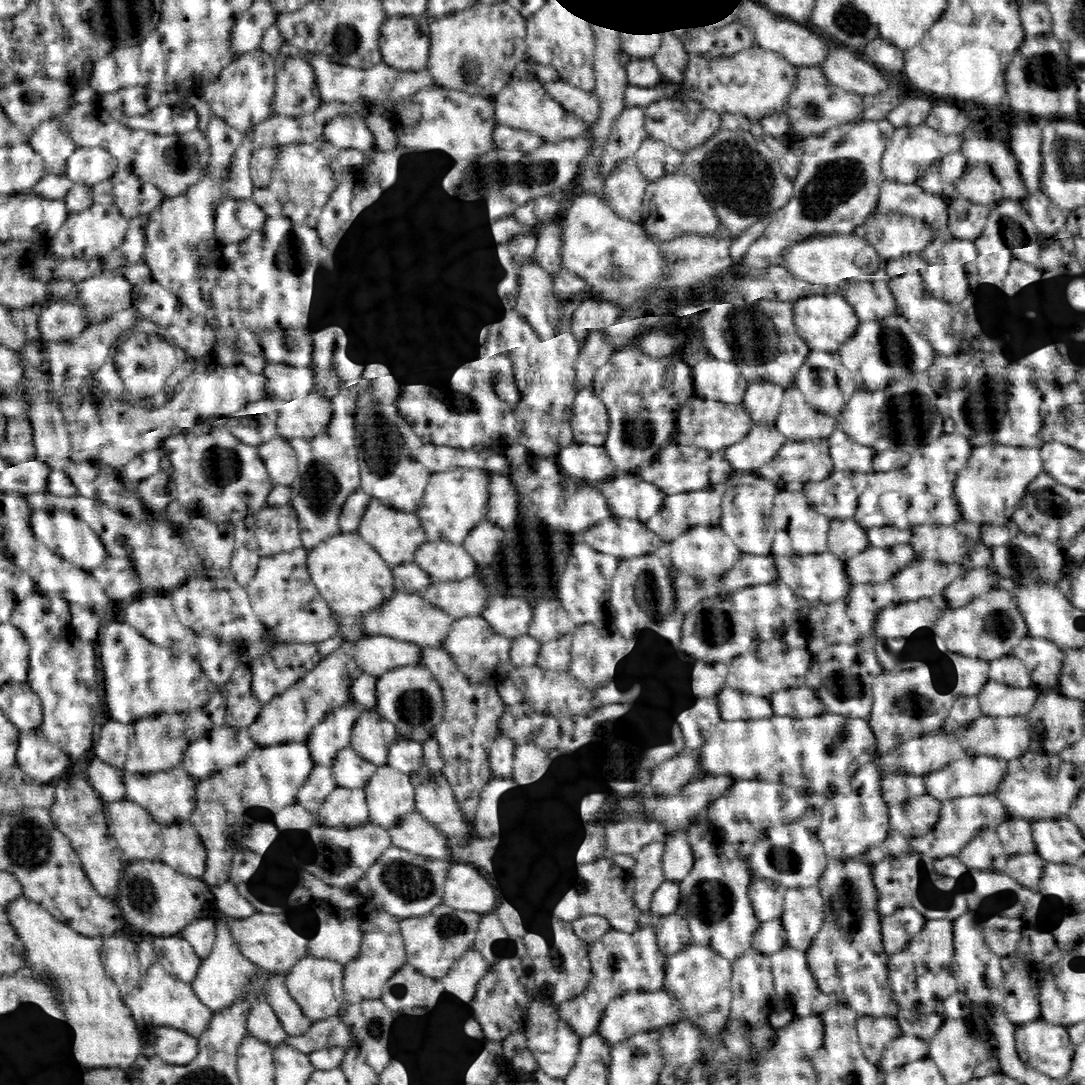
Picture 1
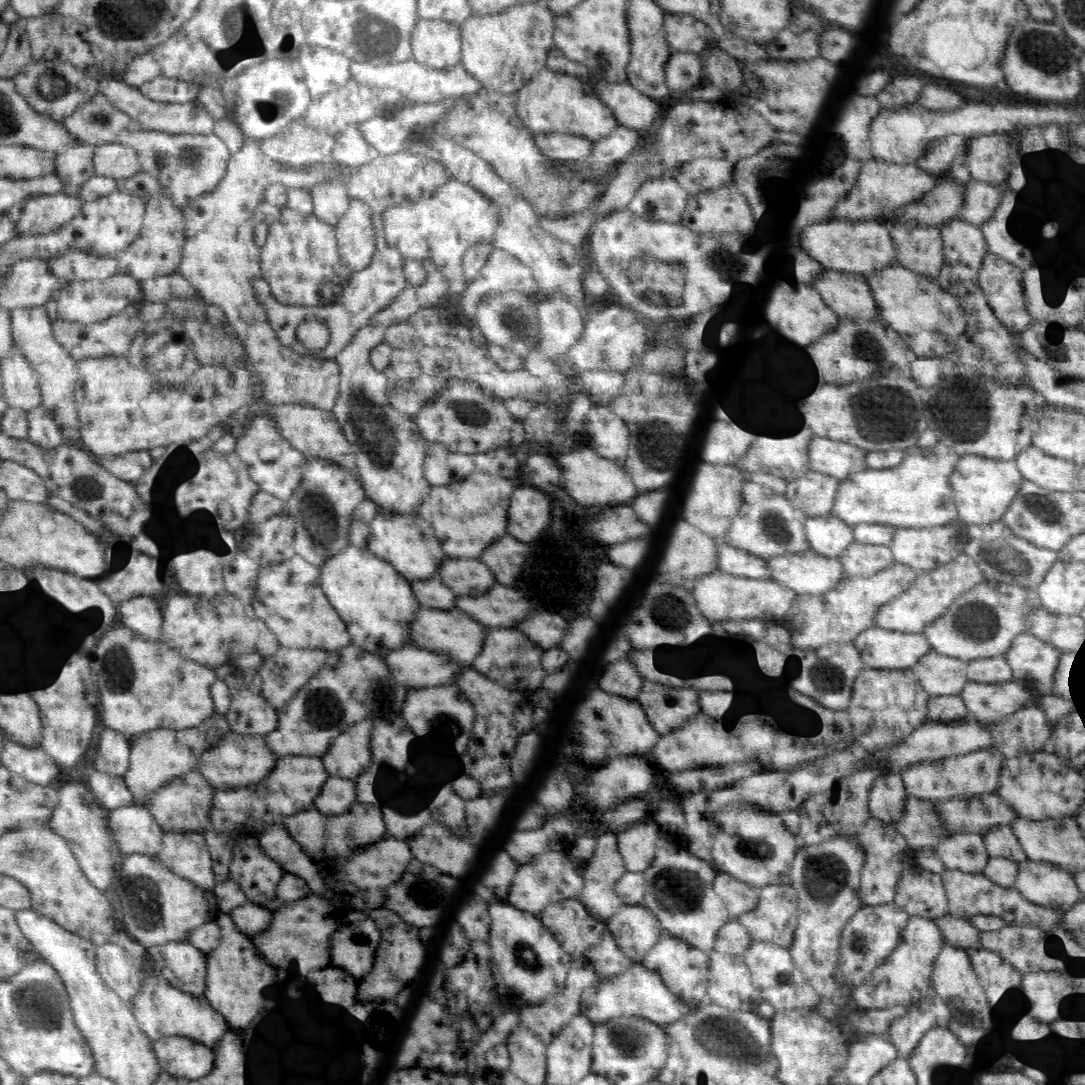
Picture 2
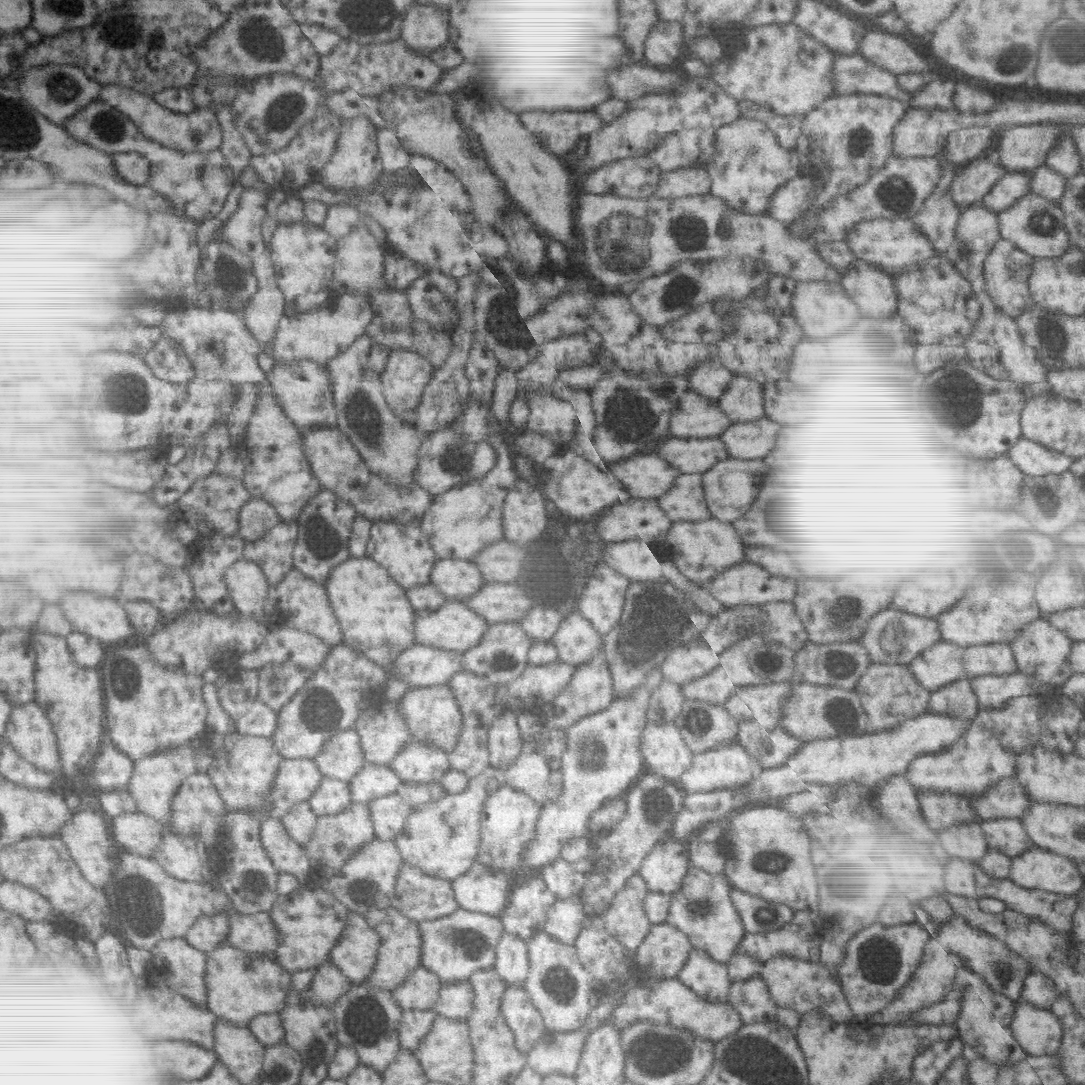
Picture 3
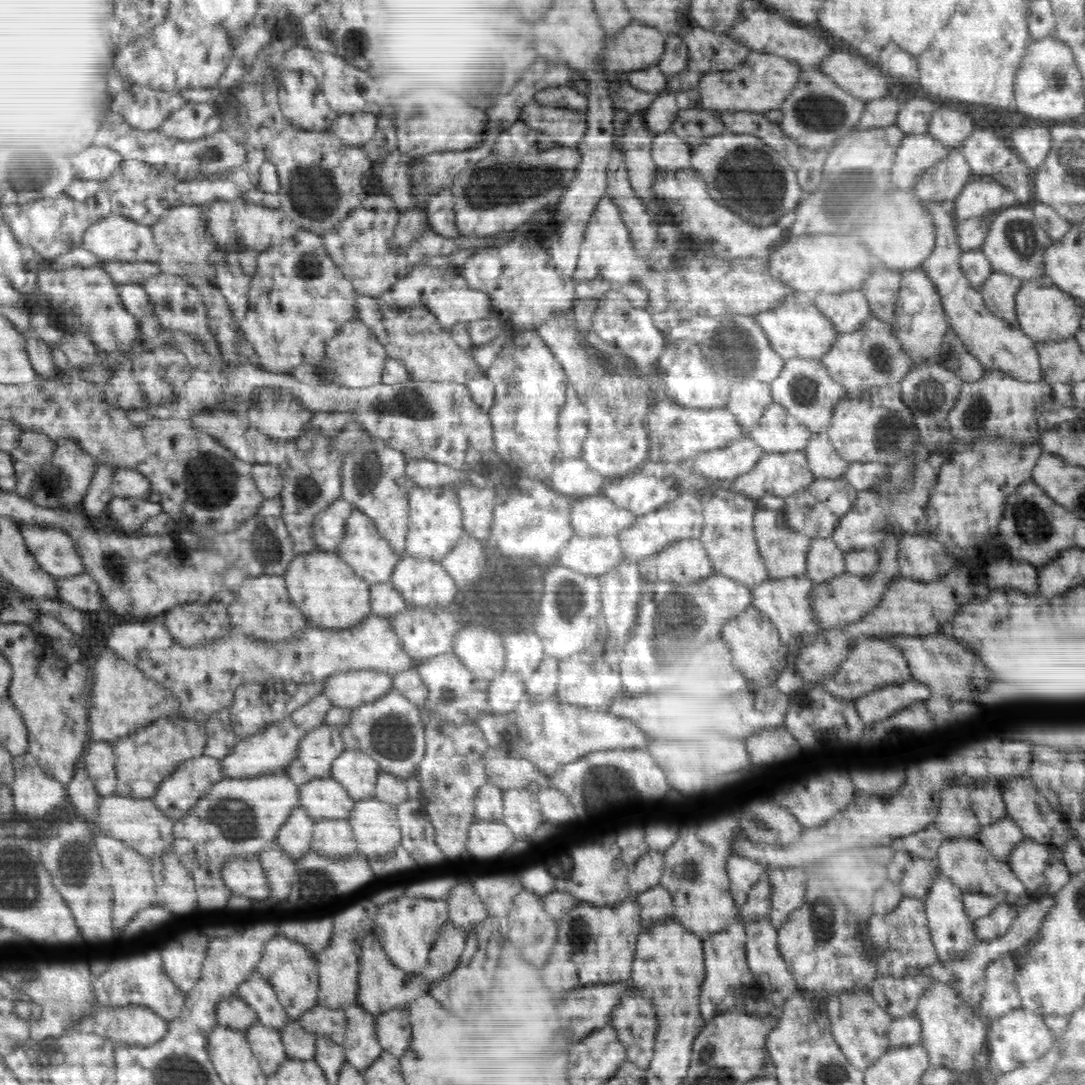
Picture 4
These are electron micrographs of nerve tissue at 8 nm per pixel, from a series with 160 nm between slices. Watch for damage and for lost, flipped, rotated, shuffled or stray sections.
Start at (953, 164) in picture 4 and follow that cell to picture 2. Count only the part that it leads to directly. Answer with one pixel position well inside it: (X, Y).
(942, 152)

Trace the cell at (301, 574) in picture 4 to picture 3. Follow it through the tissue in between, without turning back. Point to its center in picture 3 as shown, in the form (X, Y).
(373, 610)

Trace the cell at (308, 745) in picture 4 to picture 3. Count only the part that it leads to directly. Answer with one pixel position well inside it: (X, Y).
(342, 758)

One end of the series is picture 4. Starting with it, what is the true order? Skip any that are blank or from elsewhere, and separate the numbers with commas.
4, 1, 2, 3

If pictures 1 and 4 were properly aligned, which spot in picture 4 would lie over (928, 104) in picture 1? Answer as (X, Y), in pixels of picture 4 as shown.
(946, 108)

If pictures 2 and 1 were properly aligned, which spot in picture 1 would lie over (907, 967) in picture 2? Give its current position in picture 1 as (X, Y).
(930, 967)

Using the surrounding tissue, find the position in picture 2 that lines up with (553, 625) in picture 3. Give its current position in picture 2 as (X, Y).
(576, 625)

